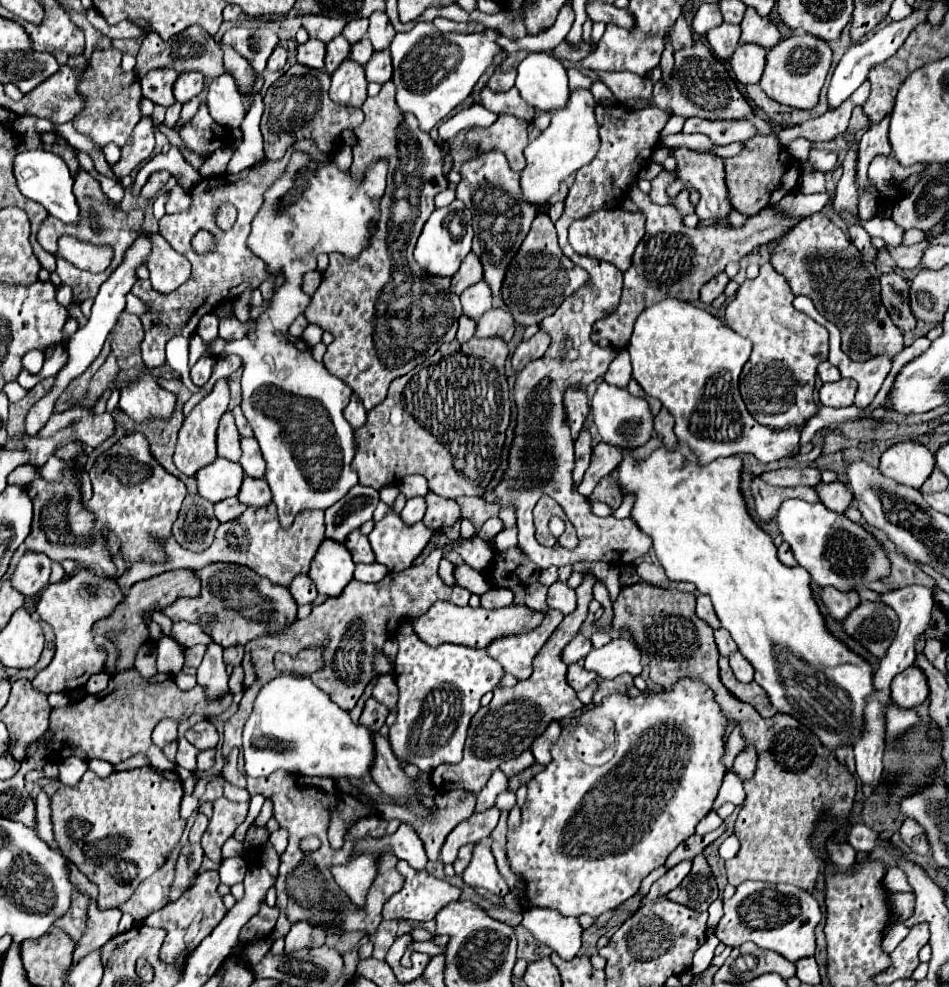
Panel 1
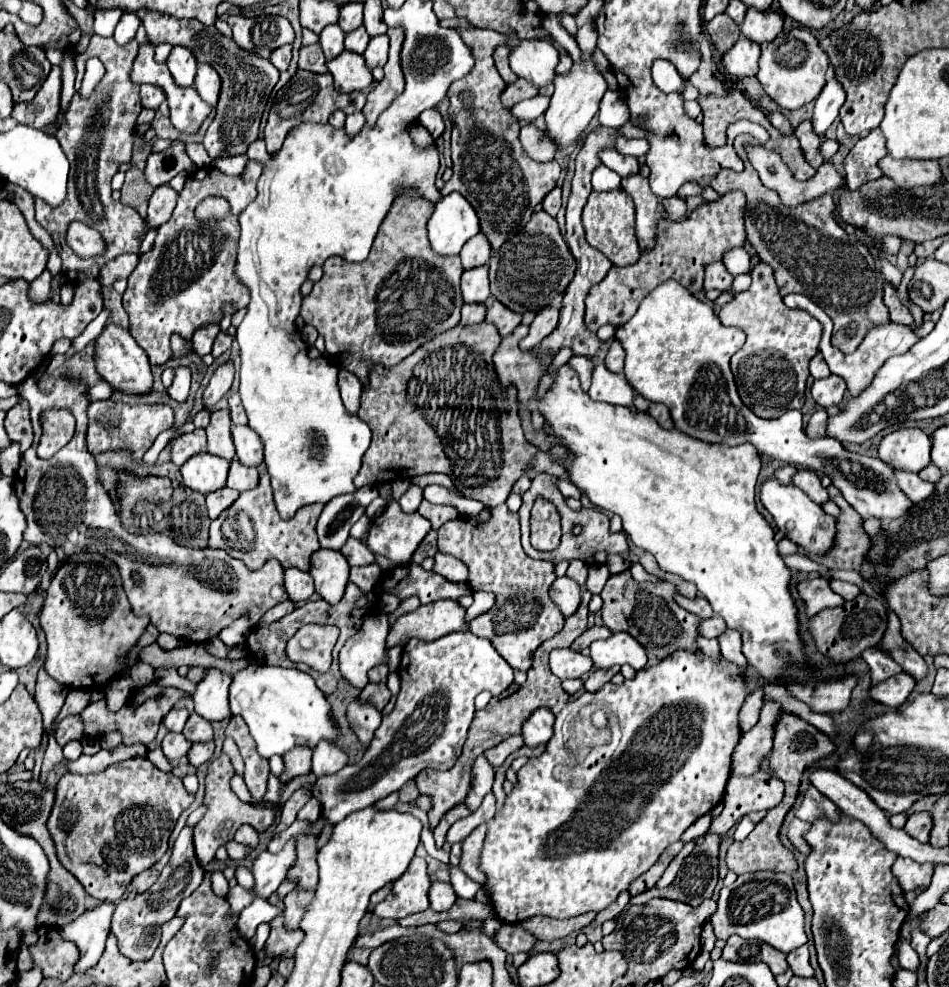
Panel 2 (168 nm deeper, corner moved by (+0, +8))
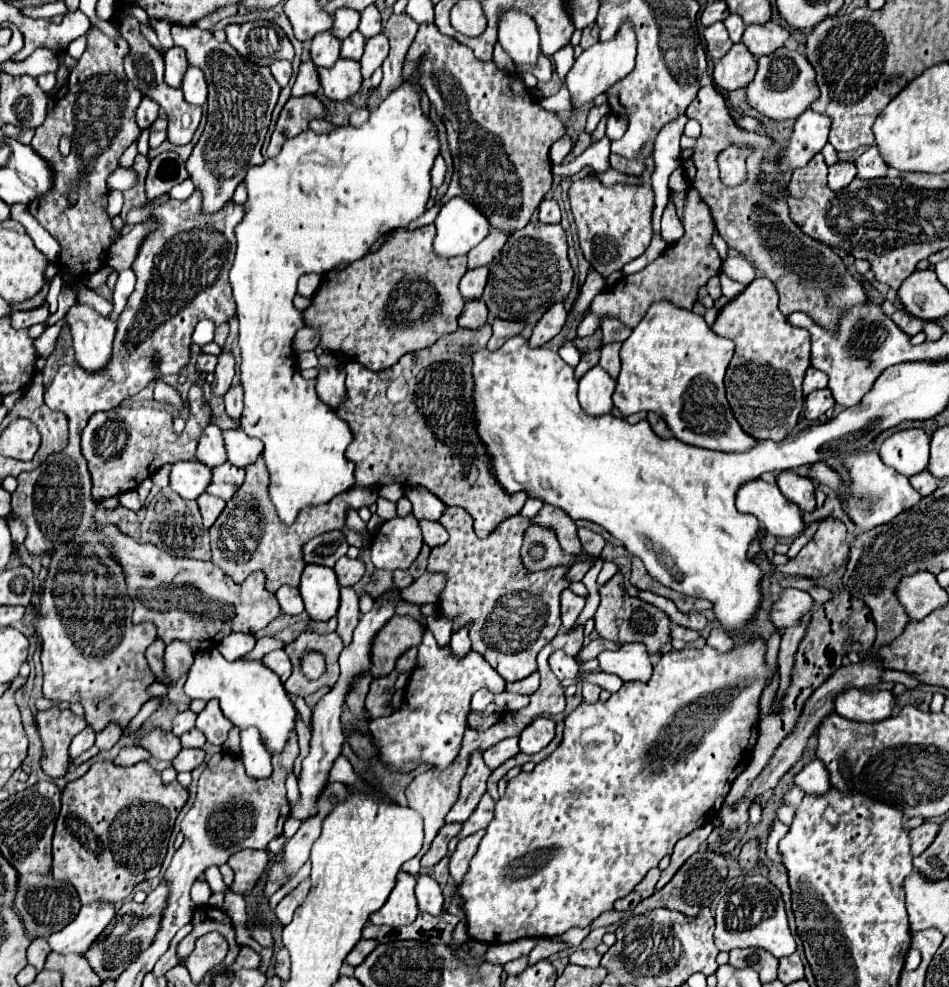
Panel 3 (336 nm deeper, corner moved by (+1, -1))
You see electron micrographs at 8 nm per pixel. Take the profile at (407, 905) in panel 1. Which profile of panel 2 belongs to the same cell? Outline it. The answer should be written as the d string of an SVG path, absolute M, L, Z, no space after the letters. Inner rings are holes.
M414 857L408 869L402 873L400 879L396 879L392 893L374 907L374 913L380 917L392 917L402 919L418 911L426 911L430 907L428 891L430 891L432 879L426 871L426 861L420 857Z

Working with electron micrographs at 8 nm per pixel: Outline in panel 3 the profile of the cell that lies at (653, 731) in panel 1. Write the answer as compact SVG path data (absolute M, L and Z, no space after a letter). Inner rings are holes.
M753 636L753 640L741 640L733 646L733 650L725 654L713 650L711 646L705 646L701 650L693 650L693 648L671 650L661 656L661 660L653 670L653 676L647 682L625 682L623 688L615 692L607 702L595 702L595 704L583 702L577 710L573 710L565 718L563 742L559 744L559 748L549 758L539 762L531 772L521 772L513 780L509 780L505 794L495 804L495 816L487 826L487 834L483 836L479 850L475 852L463 882L457 886L457 894L463 900L469 938L483 944L505 944L521 938L561 936L573 926L585 928L599 914L613 910L613 902L627 896L635 888L635 884L639 884L641 878L649 872L649 868L655 868L661 862L661 858L669 856L677 840L685 838L691 830L711 822L719 814L725 796L729 792L729 786L749 764L753 746L757 742L759 700L773 676L773 670L765 662L765 652L767 652L767 642L761 636ZM591 726L605 726L605 730L615 734L615 738L605 740L605 754L599 758L589 756L585 752L585 746L581 744L583 732Z

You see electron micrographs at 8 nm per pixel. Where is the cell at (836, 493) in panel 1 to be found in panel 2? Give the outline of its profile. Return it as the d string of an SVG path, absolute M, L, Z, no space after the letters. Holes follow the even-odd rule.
M800 469L796 475L794 475L794 481L792 481L796 487L800 487L814 503L826 503L830 499L828 491L822 487L820 483L820 477L818 473L814 473L812 469Z

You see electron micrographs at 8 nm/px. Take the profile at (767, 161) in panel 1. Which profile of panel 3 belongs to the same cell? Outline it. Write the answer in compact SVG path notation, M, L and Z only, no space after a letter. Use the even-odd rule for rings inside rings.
M711 84L699 88L699 94L695 96L693 104L689 104L685 114L687 118L693 118L701 124L701 134L695 146L683 154L683 168L691 178L691 184L695 188L699 184L697 190L703 202L709 206L715 226L727 246L751 260L755 268L759 268L775 284L779 292L779 310L785 316L801 310L813 316L827 330L835 330L837 318L843 310L851 308L853 304L867 302L865 290L829 246L811 240L807 234L801 234L801 230L791 222L787 210L787 192L781 198L769 198L761 192L757 170L762 165L765 148L771 144L771 140L763 134L745 132L735 126L725 106L725 98ZM731 144L753 148L753 152L746 158L747 178L741 186L733 188L725 186L719 180L717 168L717 156ZM685 156L691 156L693 166L689 166L689 160L685 166Z

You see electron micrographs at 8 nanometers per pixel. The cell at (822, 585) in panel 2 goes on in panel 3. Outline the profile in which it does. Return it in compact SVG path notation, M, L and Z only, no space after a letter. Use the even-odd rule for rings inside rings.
M795 588L783 590L781 598L771 606L769 620L773 622L775 628L781 628L781 630L795 626L799 618L813 608L813 604L815 604L813 598L803 590L795 590Z

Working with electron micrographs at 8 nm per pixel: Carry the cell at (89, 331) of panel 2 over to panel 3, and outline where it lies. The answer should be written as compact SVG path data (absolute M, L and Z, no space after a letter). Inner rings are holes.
M131 268L129 270L121 270L119 272L119 280L115 284L115 290L113 290L113 304L115 304L115 308L111 312L113 320L117 320L121 308L125 306L125 302L129 298L129 294L133 292L133 288L135 288L135 274L133 274L133 270Z

